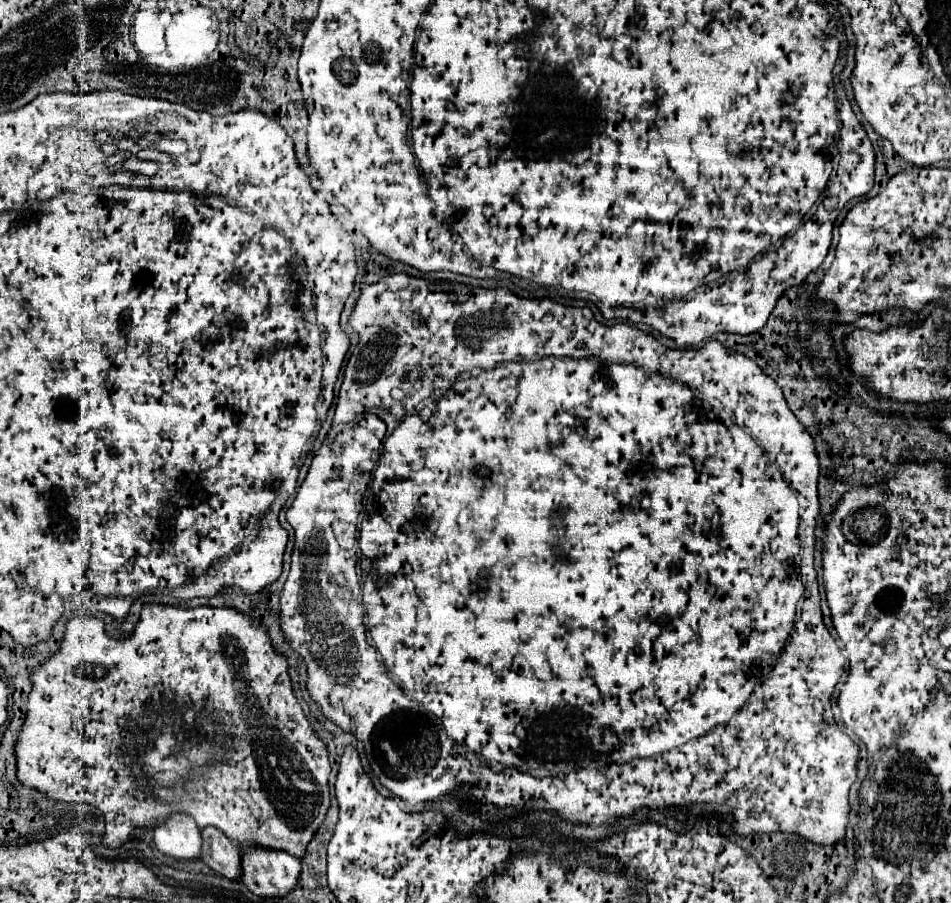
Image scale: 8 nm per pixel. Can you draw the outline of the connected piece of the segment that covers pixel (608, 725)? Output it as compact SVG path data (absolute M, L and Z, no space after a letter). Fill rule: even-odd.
M395 272L395 274L389 274L389 276L385 276L385 278L381 278L381 280L379 280L379 282L377 282L377 284L369 284L369 286L365 286L365 290L363 290L363 292L361 292L361 296L359 296L359 300L357 300L357 304L355 304L355 308L353 308L353 312L351 312L351 314L349 314L349 326L351 326L351 328L353 328L353 330L355 330L355 332L357 332L357 334L359 334L359 344L357 344L357 348L355 348L355 350L353 350L353 354L351 354L351 358L349 358L349 362L347 362L347 370L345 370L345 380L343 380L343 386L341 386L341 390L339 390L339 402L337 402L337 408L335 408L335 416L333 416L333 426L331 426L331 430L329 430L329 432L327 432L327 438L325 438L325 440L323 440L323 446L321 446L321 448L319 448L319 450L317 450L317 452L315 452L315 458L313 458L313 460L315 460L315 464L317 464L317 466L315 466L315 470L309 470L309 474L307 474L307 478L305 478L305 482L303 482L303 484L301 484L301 488L299 488L299 492L297 492L297 498L295 498L295 500L293 500L293 504L291 504L291 508L289 508L289 510L287 510L287 522L289 522L289 524L291 524L291 526L293 526L293 530L295 530L295 548L293 548L293 558L291 558L291 572L289 572L289 578L287 578L287 582L285 582L285 586L283 586L283 592L281 592L281 630L283 630L283 634L285 634L285 640L287 640L287 642L289 642L289 644L291 644L291 648L293 648L293 650L295 650L295 652L299 652L299 658L301 658L301 660L303 660L303 662L305 662L305 666L307 666L307 692L309 692L309 696L311 696L311 698L313 698L313 702L315 702L315 704L317 704L317 708L319 708L319 712L321 712L321 714L323 714L323 716L325 716L325 718L327 718L327 720L329 720L329 722L333 722L333 724L337 724L337 726L339 726L339 728L341 728L341 730L345 730L345 732L353 732L353 734L355 734L355 738L357 738L357 740L361 740L361 742L363 742L363 746L365 746L365 754L367 754L367 760L369 760L369 764L371 764L371 770L373 770L373 774L375 774L375 776L377 776L377 778L379 778L379 782L381 782L381 784L383 784L383 786L385 786L385 788L387 788L387 790L391 790L391 794L395 794L395 796L399 796L399 798L401 798L401 800L403 800L403 802L405 802L405 804L407 804L407 806L419 806L419 804L427 804L427 802L433 802L433 800L439 800L439 798L441 798L441 796L445 796L445 794L447 794L447 792L449 792L449 790L451 790L451 788L453 788L453 786L459 786L459 784L473 784L473 782L475 782L475 780L477 780L477 782L479 782L479 788L481 788L481 790L483 790L483 800L484 800L484 803L491 803L491 804L513 804L513 806L515 806L515 808L525 808L525 806L527 806L527 804L529 804L529 802L531 802L531 800L541 800L541 810L545 810L545 802L547 802L547 812L551 812L551 814L555 814L555 816L559 816L559 818L563 818L563 820L567 820L567 822L571 822L571 824L587 824L587 826L609 826L609 828L615 828L615 824L617 824L617 822L621 822L621 820L625 820L625 818L627 818L627 820L633 820L633 818L635 818L635 812L637 812L637 810L641 810L641 808L651 808L651 810L655 810L655 812L665 812L665 814L669 814L669 816L673 816L673 818L675 818L675 820L677 820L677 822L681 822L681 824L685 824L685 822L687 822L687 816L689 816L689 808L687 808L687 806L689 806L689 804L691 804L691 802L707 802L707 804L727 804L727 806L729 806L729 808L731 808L731 814L733 814L733 832L735 832L735 834L741 834L741 836L749 836L749 834L773 834L773 832L783 832L783 834L795 834L795 836L801 836L801 838L805 838L805 840L809 840L809 842L813 842L813 844L817 844L817 846L833 846L833 844L835 844L835 842L839 842L839 840L841 840L841 838L843 838L843 836L845 836L845 830L847 830L847 824L849 824L849 814L851 814L851 804L849 804L849 788L851 788L851 784L853 784L853 782L855 782L855 778L857 778L857 760L859 760L859 746L857 746L857 744L855 744L855 742L853 742L853 740L851 740L851 738L849 738L849 736L847 736L847 734L843 734L843 732L841 732L841 730L839 730L839 728L837 728L837 722L835 722L835 720L833 720L833 712L831 712L831 694L833 694L833 688L835 688L835 684L837 684L837 682L839 682L839 678L841 678L841 674L843 674L843 670L845 670L845 658L843 658L843 656L841 656L841 650L839 650L839 648L837 648L837 644L835 644L835 640L833 640L833 638L831 638L831 634L829 634L829 630L827 630L827 628L825 628L825 624L823 624L823 612L821 612L821 604L819 604L819 590L817 590L817 570L815 570L815 558L813 558L813 554L815 554L815 526L817 526L817 516L819 516L819 498L818 498L818 491L817 491L817 486L818 486L818 477L819 477L819 458L818 458L818 456L817 456L817 452L815 452L815 444L813 444L813 438L811 438L811 434L809 434L809 430L807 430L807 428L805 428L805 426L801 426L801 422L799 422L799 420L797 420L797 418L795 418L795 414L793 414L793 412L791 412L791 410L789 410L789 406L787 406L787 402L785 402L785 398L783 398L783 392L781 392L781 388L779 388L779 386L777 386L777 384L775 384L775 382L773 382L773 380L771 380L771 378L769 378L769 376L767 376L767 374L763 374L763 372L761 372L761 370L759 370L759 366L757 366L757 364L755 364L755 362L753 362L753 360L751 360L751 358L747 358L747 356L743 356L743 354L733 354L733 352L729 352L729 350L727 350L727 348L725 348L725 346L721 346L721 342L717 342L717 340L709 340L709 342L707 342L707 344L705 344L705 346L703 346L703 348L699 348L699 350L671 350L671 348L667 348L667 346L663 346L663 344L661 344L661 342L659 342L659 340L657 340L657 338L655 338L655 336L653 336L653 334L647 334L647 332L643 332L643 330L639 330L639 328L635 328L635 326L627 326L627 324L613 324L613 326L605 326L605 324L601 324L601 322L597 322L597 320L595 320L595 318L593 318L593 312L591 312L591 310L589 310L589 308L577 308L577 306L565 306L565 304L559 304L559 302L555 302L555 300L551 300L551 298L521 298L521 296L517 296L517 294L513 294L513 292L511 292L511 290L507 290L507 288L505 288L505 290L503 290L503 288L491 288L491 290L485 290L485 292L483 292L483 294L479 294L479 296L469 296L469 300L459 300L459 296L457 296L457 292L437 292L437 290L435 290L435 292L433 292L433 290L431 290L431 288L429 288L429 282L427 282L427 280L425 280L425 278L419 278L419 276L409 276L409 274L405 274L405 272ZM487 324L503 324L503 330L487 330ZM427 370L429 370L429 372L431 372L431 374L429 374L429 376L427 376L427 380L423 380L423 382L415 382L415 388L433 388L433 390L429 390L429 394L427 394L427 396L425 396L425 398L423 398L423 400L419 400L419 404L417 404L417 406L421 406L421 408L423 408L423 406L425 406L425 404L429 404L429 402L433 402L433 400L435 400L435 402L433 402L433 408L431 408L431 410L425 410L425 408L423 408L423 410L421 410L421 412L417 412L417 414L409 414L409 416L407 416L407 418L403 418L403 416L405 416L405 414L407 414L407 408L405 408L405 406L409 406L409 402L407 402L407 398L405 398L405 400L401 400L401 402L397 402L397 400L395 400L395 398L393 398L393 394L391 394L391 390L393 390L393 388L399 388L399 390L403 390L403 392L405 392L405 396L407 396L407 394L409 394L409 396L411 396L411 386L409 386L409 392L407 392L407 386L403 386L403 382L407 382L407 380L403 380L403 374L415 374L415 378L417 378L417 376L419 376L419 374L427 374ZM385 414L391 414L391 416L393 416L393 420L401 420L401 418L403 418L403 422L399 422L399 426L397 426L397 428L395 428L395 430L393 430L393 434L391 434L391 436L389 436L389 438L387 438L387 440L385 440L385 436L387 436L387 422L385 422L385 420L383 420L383 418L385 418ZM369 482L371 482L371 496L375 496L375 502L377 502L377 504L375 504L375 506L373 506L373 512L371 512L371 510L369 510L369 512L365 512L365 520L363 520L363 530L361 530L361 544L359 544L359 546L361 546L361 554L363 554L363 564L361 564L361 570L363 570L363 574L361 574L361 586L359 586L359 570L357 570L357 550L341 550L341 546L339 546L339 544L337 544L337 540L335 540L335 536L333 536L333 530L331 530L331 522L333 522L333 520L345 520L345 522L353 522L353 524L357 524L357 516L359 516L359 512L361 512L361 510L363 510L363 494L365 494L365 490L367 490L367 486L369 486ZM797 552L799 552L799 556L801 556L801 566L803 566L803 574L805 574L805 586L803 586L803 582L801 582L801 578L799 578L799 572L797 572L797 566L795 566L795 556L797 556ZM803 590L805 590L805 602L803 602L803 608L801 608L801 616L799 616L799 620L797 620L797 624L795 624L795 604L797 604L797 600L799 600L799 598L801 598L801 596L803 596ZM363 608L365 608L365 614L367 614L367 626L369 626L369 632L371 632L371 638L373 638L373 642L375 642L375 646L377 646L377 650L375 650L375 646L371 646L371 644L369 644L369 638L367 638L367 626L365 626L365 618L363 618Z

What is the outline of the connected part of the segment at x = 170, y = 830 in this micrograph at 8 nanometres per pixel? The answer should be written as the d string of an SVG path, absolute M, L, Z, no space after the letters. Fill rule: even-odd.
M175 812L165 822L153 828L153 840L159 852L177 860L199 858L201 834L191 814Z

